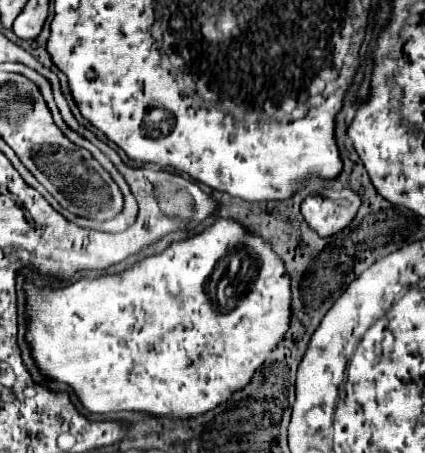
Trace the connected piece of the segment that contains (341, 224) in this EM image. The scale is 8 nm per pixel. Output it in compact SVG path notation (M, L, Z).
M339 193L339 207L333 201L323 201L323 195L311 195L303 201L301 213L311 229L321 237L331 237L345 229L357 215L361 199L357 193Z

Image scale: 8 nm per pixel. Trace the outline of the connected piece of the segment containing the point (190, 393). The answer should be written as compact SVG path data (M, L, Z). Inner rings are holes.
M217 219L205 233L181 239L171 243L161 255L153 255L149 259L139 261L129 271L97 277L97 279L79 279L77 283L51 289L51 287L35 287L33 283L25 283L27 291L27 341L33 347L33 357L41 373L51 379L57 379L75 389L81 403L91 413L119 413L119 411L145 411L151 415L171 415L171 417L195 417L203 411L215 409L215 405L223 403L235 389L243 389L243 385L251 379L251 373L265 361L267 353L275 349L275 345L283 339L283 333L289 329L291 301L289 301L289 277L283 269L283 263L275 257L269 243L263 239L249 239L247 231L235 223L233 219Z

